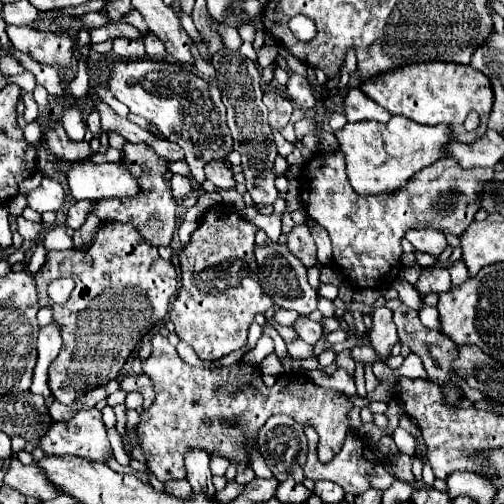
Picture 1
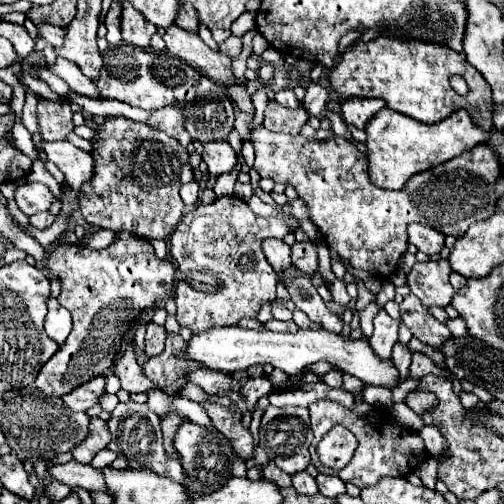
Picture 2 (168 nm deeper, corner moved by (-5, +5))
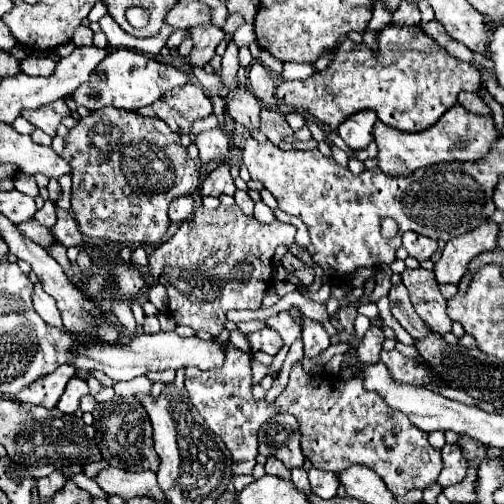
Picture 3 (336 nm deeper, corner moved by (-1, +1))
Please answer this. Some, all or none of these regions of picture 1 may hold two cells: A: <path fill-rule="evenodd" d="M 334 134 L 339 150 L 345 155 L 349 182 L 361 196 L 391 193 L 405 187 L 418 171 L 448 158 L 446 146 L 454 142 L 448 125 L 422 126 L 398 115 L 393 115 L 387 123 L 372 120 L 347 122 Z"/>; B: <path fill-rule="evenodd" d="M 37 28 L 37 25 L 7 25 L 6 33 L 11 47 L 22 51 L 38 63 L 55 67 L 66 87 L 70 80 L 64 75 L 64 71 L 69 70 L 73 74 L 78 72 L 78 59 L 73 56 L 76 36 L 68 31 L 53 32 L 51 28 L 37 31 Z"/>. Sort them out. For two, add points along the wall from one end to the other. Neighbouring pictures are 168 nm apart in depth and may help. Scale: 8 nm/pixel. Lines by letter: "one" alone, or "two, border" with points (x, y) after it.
A: one
B: one

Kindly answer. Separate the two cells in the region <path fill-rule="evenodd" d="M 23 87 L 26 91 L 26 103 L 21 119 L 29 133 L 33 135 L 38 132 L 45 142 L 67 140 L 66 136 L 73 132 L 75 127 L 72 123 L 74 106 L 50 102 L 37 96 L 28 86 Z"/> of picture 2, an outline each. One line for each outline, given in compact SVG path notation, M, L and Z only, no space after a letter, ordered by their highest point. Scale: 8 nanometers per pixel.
M23 86L26 91L25 101L26 103L23 106L21 112L22 124L26 126L30 134L39 133L39 126L37 122L37 104L40 99L37 94L34 93L28 86Z
M40 98L37 104L37 122L39 134L45 142L67 140L66 136L73 132L72 114L74 106L54 103Z

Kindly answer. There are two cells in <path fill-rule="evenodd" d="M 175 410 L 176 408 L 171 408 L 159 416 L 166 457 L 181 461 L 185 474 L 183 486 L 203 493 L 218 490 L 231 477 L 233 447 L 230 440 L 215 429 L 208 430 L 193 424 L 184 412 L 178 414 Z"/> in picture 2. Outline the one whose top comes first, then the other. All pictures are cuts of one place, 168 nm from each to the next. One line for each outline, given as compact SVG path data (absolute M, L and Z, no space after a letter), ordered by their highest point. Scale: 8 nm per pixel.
M171 408L165 414L159 416L160 418L160 429L163 434L163 445L167 458L181 461L180 453L176 451L175 447L175 434L176 431L184 423L189 423L190 419L187 418L187 415L182 412L174 412L176 408Z
M192 421L184 423L175 434L176 451L180 453L185 480L183 486L192 491L209 493L223 486L231 477L231 459L233 458L233 447L228 438L217 430L202 428Z

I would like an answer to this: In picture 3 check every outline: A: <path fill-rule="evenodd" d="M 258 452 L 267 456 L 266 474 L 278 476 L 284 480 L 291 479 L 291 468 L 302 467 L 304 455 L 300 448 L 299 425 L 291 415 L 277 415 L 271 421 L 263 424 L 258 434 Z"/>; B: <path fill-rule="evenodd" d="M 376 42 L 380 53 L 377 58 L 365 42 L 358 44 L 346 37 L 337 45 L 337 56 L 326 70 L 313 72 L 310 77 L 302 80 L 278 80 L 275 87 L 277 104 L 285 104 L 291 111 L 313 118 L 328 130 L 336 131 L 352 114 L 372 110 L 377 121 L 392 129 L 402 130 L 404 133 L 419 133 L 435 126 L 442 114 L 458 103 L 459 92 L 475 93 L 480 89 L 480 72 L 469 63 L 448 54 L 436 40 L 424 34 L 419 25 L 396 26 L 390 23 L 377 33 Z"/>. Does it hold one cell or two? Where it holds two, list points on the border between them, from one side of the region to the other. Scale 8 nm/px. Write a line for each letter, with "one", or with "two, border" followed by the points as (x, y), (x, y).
A: two, border (267, 457), (270, 454), (275, 455), (290, 469)
B: one

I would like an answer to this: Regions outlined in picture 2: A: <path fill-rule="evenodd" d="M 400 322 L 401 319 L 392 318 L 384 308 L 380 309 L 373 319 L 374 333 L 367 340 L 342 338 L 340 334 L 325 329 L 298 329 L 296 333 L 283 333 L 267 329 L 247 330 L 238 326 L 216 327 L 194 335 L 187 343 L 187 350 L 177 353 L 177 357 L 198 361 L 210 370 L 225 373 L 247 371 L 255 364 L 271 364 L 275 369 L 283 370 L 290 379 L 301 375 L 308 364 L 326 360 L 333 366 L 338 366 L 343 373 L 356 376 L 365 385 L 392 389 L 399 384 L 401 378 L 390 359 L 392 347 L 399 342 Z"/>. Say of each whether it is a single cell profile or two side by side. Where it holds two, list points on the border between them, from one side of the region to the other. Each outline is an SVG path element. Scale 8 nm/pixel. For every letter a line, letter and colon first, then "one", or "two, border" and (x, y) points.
A: two, border (367, 340), (369, 347), (377, 356), (390, 361)

